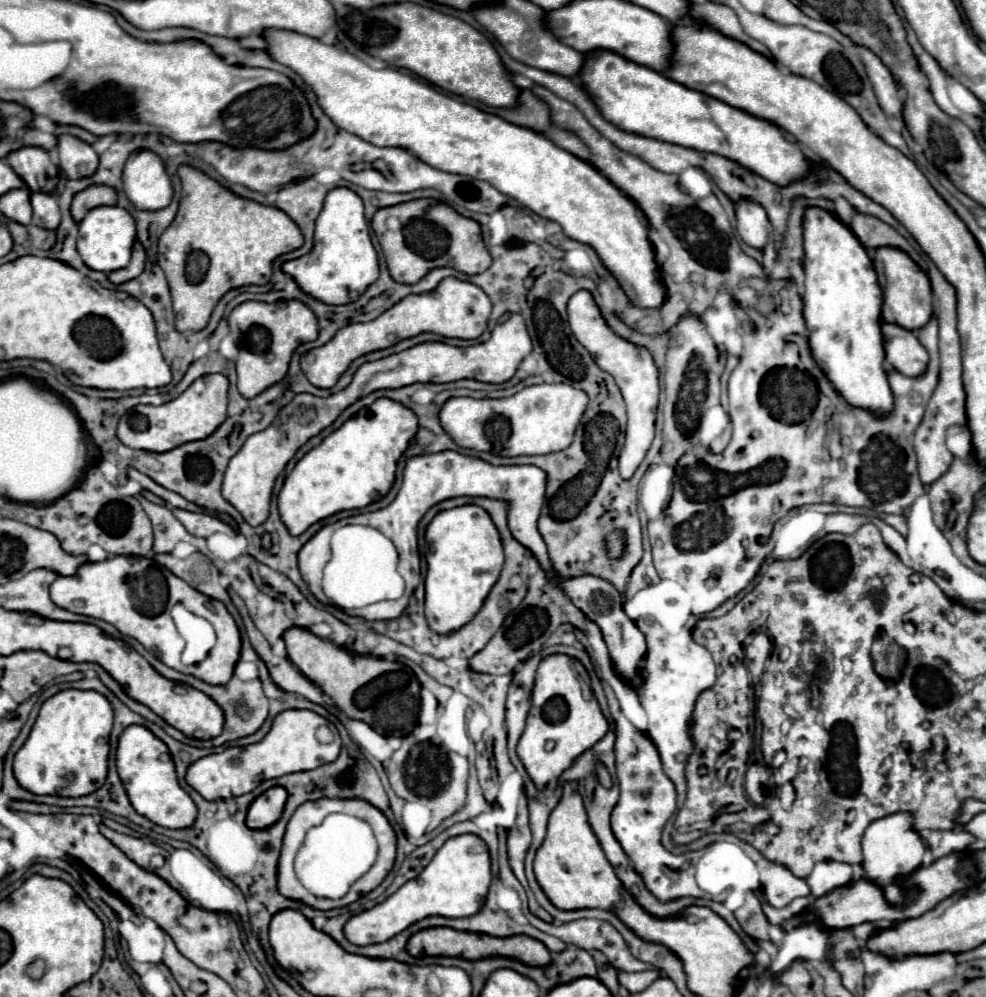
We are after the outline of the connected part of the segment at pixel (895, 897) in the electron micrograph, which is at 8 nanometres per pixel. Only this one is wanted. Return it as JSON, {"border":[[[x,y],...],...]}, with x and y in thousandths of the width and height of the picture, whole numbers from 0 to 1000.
{"border":[[[907,815],[897,821],[884,823],[876,836],[874,842],[874,870],[878,876],[878,882],[882,882],[886,888],[890,888],[897,896],[897,902],[905,910],[917,910],[919,906],[919,892],[911,886],[911,880],[923,880],[935,864],[937,864],[939,848],[935,840],[925,831],[925,817],[923,815]]]}

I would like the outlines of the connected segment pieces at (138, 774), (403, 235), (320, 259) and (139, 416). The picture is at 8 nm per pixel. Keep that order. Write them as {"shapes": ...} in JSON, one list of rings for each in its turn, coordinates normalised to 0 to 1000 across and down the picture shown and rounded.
{"shapes":[[[[144,727],[128,729],[120,741],[118,769],[122,781],[126,783],[126,791],[134,803],[134,809],[142,817],[168,831],[195,829],[199,821],[199,807],[195,799],[181,787],[170,749],[154,733]]],[[[424,200],[383,210],[377,220],[377,230],[389,252],[394,272],[404,284],[420,286],[442,268],[458,268],[473,276],[485,276],[499,266],[487,226],[440,200]]],[[[351,188],[337,190],[320,220],[316,252],[298,262],[290,262],[286,272],[292,274],[308,294],[327,304],[351,306],[353,302],[361,302],[383,278],[383,258],[375,242],[367,200]]],[[[223,374],[201,378],[183,398],[166,406],[138,406],[120,424],[120,440],[134,450],[146,450],[154,454],[172,452],[185,444],[213,438],[229,420],[231,404],[231,380]]]]}

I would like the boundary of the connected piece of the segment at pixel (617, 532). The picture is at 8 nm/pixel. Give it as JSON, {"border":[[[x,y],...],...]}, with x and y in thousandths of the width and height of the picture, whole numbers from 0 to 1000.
{"border":[[[621,531],[615,541],[613,541],[613,547],[615,547],[615,557],[619,561],[627,561],[633,557],[633,549],[635,549],[635,537],[631,531]]]}

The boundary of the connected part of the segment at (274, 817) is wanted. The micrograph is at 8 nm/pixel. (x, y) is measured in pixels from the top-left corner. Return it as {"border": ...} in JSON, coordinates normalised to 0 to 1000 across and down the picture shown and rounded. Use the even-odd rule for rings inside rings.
{"border":[[[274,789],[272,793],[268,793],[252,809],[249,827],[254,831],[270,831],[270,829],[278,827],[288,813],[290,799],[292,799],[292,795],[288,789]]]}

